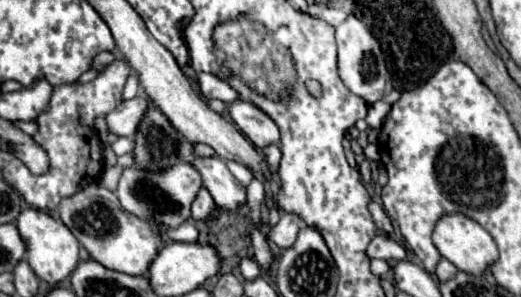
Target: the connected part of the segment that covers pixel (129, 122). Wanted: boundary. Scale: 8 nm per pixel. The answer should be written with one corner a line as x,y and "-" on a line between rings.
142,94
132,100
124,100
112,114
106,116
110,132
118,136
134,136
146,110
148,110
148,100

